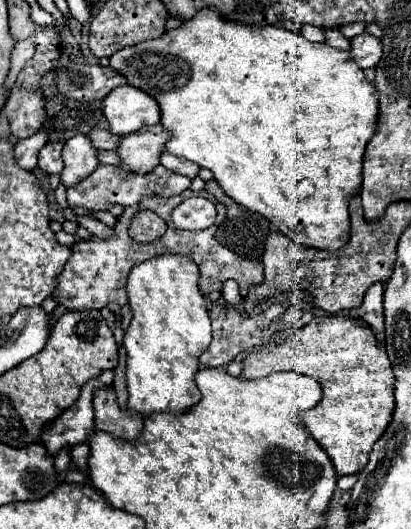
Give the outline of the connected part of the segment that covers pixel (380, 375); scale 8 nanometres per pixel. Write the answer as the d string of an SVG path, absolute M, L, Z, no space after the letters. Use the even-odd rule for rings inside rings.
M341 314L313 318L283 344L269 344L263 350L249 352L243 358L243 372L239 378L255 380L281 370L307 374L321 382L323 400L301 414L301 424L305 424L309 434L327 452L339 476L363 470L367 454L387 428L395 406L393 374L387 352L377 342L367 322Z

